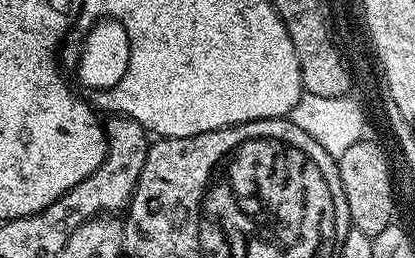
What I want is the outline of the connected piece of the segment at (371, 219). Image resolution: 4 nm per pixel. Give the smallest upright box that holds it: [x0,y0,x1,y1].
[337,137,395,236]

